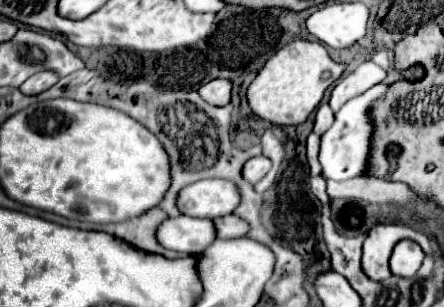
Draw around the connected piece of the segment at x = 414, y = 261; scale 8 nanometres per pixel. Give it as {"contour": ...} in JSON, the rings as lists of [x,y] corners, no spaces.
{"contour":[[[400,240],[394,246],[392,258],[390,258],[390,270],[392,274],[410,278],[416,274],[424,260],[424,250],[414,240]]]}

